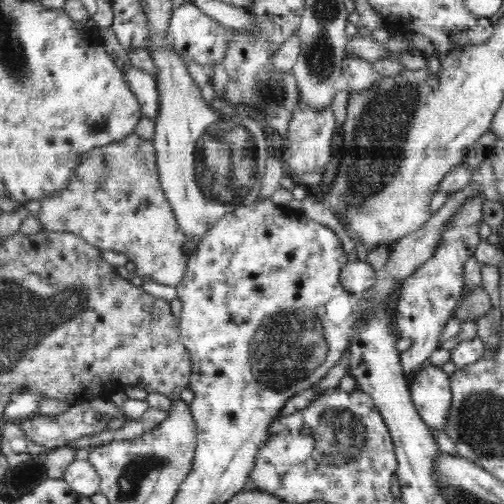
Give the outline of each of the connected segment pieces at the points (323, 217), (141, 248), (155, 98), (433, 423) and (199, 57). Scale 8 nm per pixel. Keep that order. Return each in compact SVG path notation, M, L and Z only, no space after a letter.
M304 198L301 201L301 208L299 209L307 218L334 230L334 233L340 239L344 252L349 255L355 248L355 242L348 236L338 218L328 210L323 203L316 201L314 198Z
M136 133L122 140L96 147L84 153L75 168L68 186L50 198L30 200L24 204L26 213L38 218L42 228L52 232L71 232L81 236L90 246L104 250L122 252L130 262L134 262L136 275L146 274L152 280L176 286L180 284L186 270L188 255L182 251L186 235L178 225L178 219L162 190L153 141L142 139Z
M130 65L128 71L123 72L123 75L130 90L136 95L140 103L143 116L155 120L155 116L159 111L160 97L154 77L148 71L138 69L134 65Z
M431 365L413 375L409 384L412 402L423 422L430 428L444 430L448 410L452 406L450 374Z
M188 2L175 8L170 16L168 44L173 45L174 51L182 55L186 64L193 60L208 69L225 57L228 44L232 40L232 31L204 14L194 3Z

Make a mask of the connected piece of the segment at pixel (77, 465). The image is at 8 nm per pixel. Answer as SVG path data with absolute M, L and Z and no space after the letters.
M74 460L63 474L63 479L80 495L91 497L99 488L101 480L90 460Z

